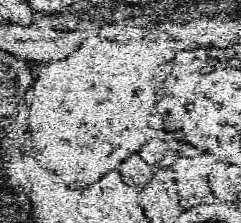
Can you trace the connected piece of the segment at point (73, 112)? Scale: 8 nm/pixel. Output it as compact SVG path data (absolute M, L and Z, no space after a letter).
M88 37L80 43L74 55L42 65L38 79L32 85L34 97L28 119L36 161L46 169L56 171L60 181L70 189L84 189L114 171L128 155L154 139L148 119L158 101L154 95L158 67L160 61L146 43L116 43L98 37Z

